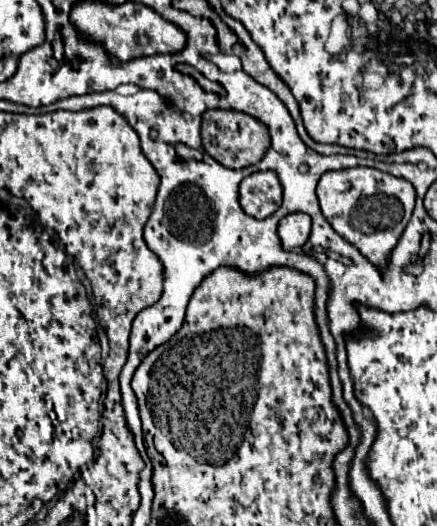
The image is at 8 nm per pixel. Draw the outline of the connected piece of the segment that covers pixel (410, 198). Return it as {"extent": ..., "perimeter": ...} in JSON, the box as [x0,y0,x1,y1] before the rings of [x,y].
{"extent":[316,168,414,268],"perimeter":[[[344,168],[326,172],[316,188],[320,208],[330,226],[374,266],[382,268],[398,244],[414,210],[414,186],[376,168]]]}

